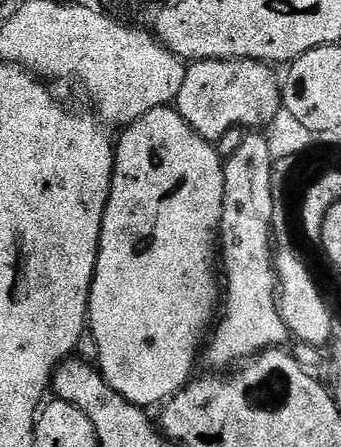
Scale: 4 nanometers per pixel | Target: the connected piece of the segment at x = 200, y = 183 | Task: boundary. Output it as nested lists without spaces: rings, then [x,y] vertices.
[[[173,105],[151,109],[122,131],[125,132],[122,133],[121,140],[118,138],[115,143],[113,180],[107,209],[103,213],[103,229],[99,237],[95,277],[89,290],[87,327],[91,332],[91,339],[93,335],[94,341],[97,342],[96,362],[99,364],[99,370],[111,385],[111,389],[115,389],[115,393],[119,393],[136,407],[152,409],[153,406],[156,408],[172,399],[194,378],[193,366],[196,365],[197,359],[199,363],[199,352],[214,326],[215,316],[219,311],[219,232],[225,196],[225,165],[221,156],[217,154],[216,146],[199,133],[195,133],[195,129],[191,129],[191,125]]]

